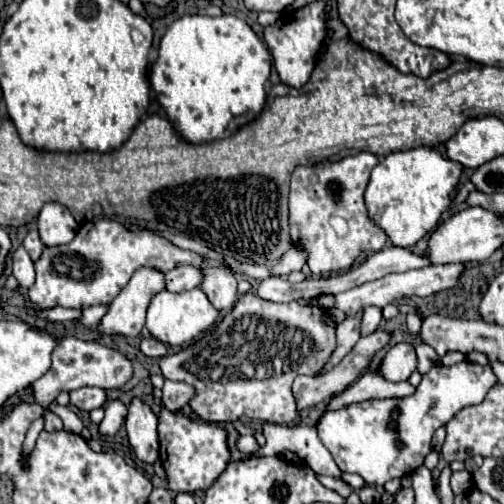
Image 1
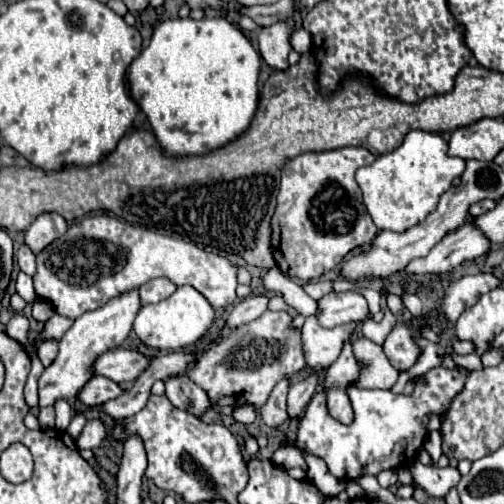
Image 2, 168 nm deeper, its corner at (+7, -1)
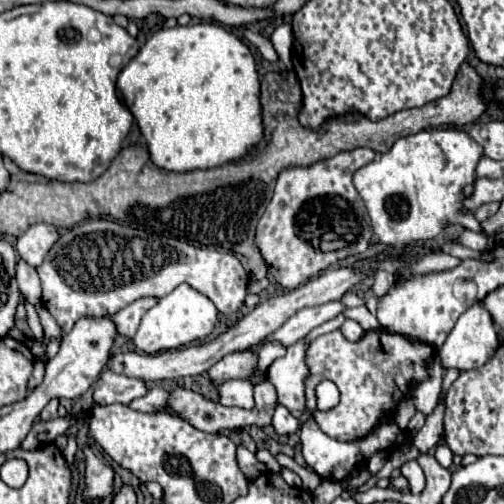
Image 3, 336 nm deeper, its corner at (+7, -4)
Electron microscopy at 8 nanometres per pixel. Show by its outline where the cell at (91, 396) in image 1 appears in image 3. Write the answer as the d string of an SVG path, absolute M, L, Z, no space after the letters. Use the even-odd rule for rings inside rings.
M109 369L103 371L93 385L93 399L99 405L113 405L113 403L125 403L129 405L133 399L145 395L147 387L141 379L125 377L111 373Z

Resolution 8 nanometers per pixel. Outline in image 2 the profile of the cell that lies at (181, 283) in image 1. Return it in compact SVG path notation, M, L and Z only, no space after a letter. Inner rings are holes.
M155 278L151 280L149 284L143 284L139 288L139 300L141 300L141 306L147 306L147 304L157 304L161 302L163 298L171 296L175 292L175 284L165 280L165 278Z

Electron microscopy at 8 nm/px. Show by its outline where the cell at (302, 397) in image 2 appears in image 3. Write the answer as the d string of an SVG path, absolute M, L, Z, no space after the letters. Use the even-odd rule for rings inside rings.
M277 405L275 415L273 415L273 427L279 435L289 435L299 429L299 419L287 407Z

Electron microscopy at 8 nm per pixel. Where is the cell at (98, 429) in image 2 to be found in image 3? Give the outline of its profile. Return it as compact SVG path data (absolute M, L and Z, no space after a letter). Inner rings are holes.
M89 445L83 447L85 453L85 461L87 461L87 469L85 469L85 495L89 499L103 499L105 495L109 495L113 491L113 469L103 465L91 451Z

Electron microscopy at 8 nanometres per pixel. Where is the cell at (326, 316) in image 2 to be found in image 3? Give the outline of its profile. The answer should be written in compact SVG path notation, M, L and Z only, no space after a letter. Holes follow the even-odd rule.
M339 301L317 305L317 307L305 307L305 309L297 311L293 317L289 317L289 321L281 329L277 329L273 335L269 335L267 339L269 341L277 339L277 341L281 341L283 345L289 347L295 341L303 339L309 331L313 331L321 323L325 323L329 319L335 319L343 311L345 311L345 307Z

